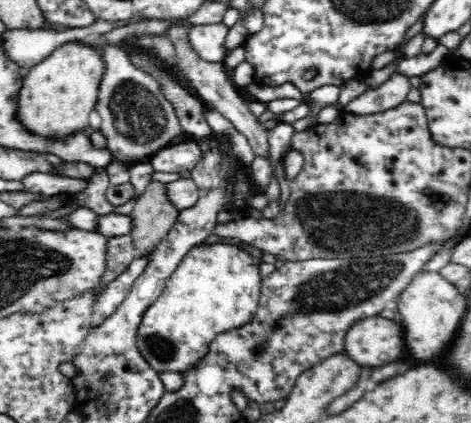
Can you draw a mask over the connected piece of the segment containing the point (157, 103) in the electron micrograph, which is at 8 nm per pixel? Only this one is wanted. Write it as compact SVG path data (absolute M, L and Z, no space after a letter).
M107 42L102 47L106 67L95 107L102 120L100 132L105 136L106 147L112 156L131 167L138 162L147 161L184 130L172 103L163 95L160 83L148 73L137 70L121 45Z

